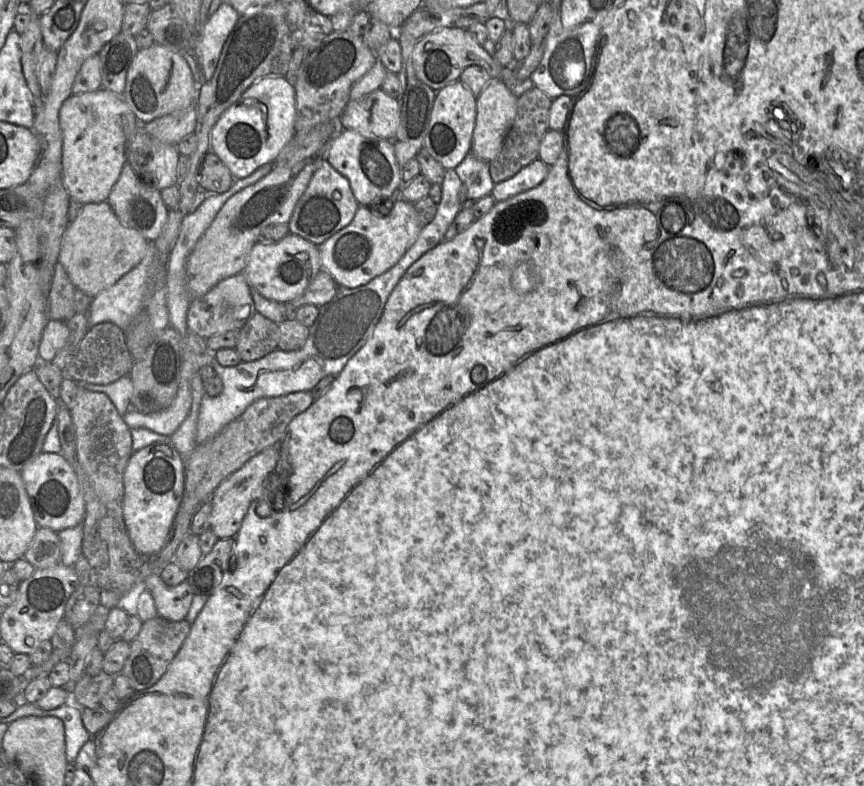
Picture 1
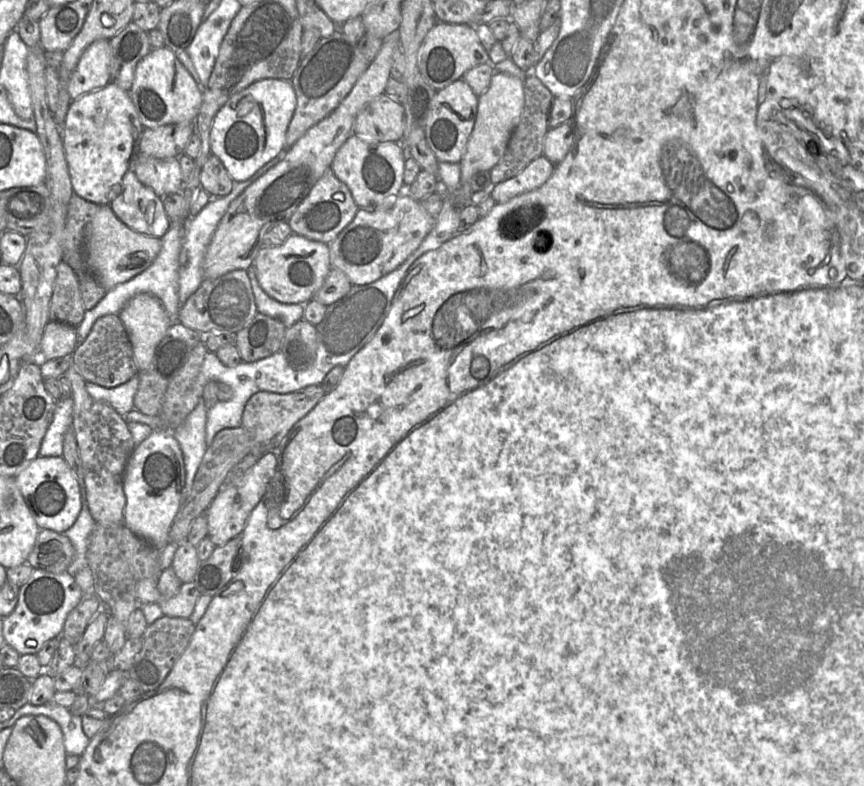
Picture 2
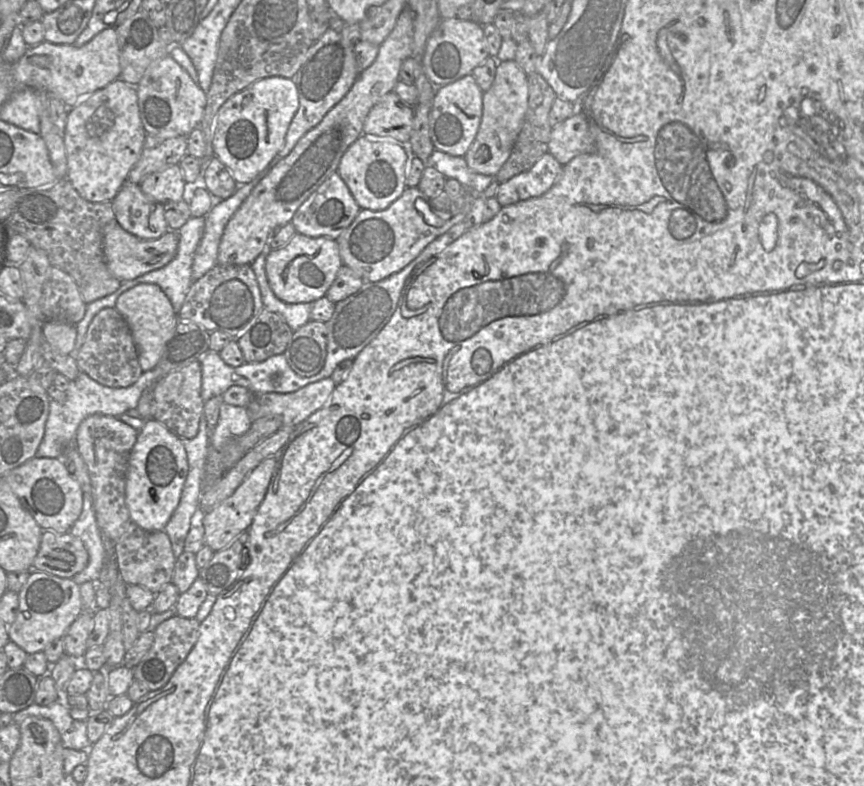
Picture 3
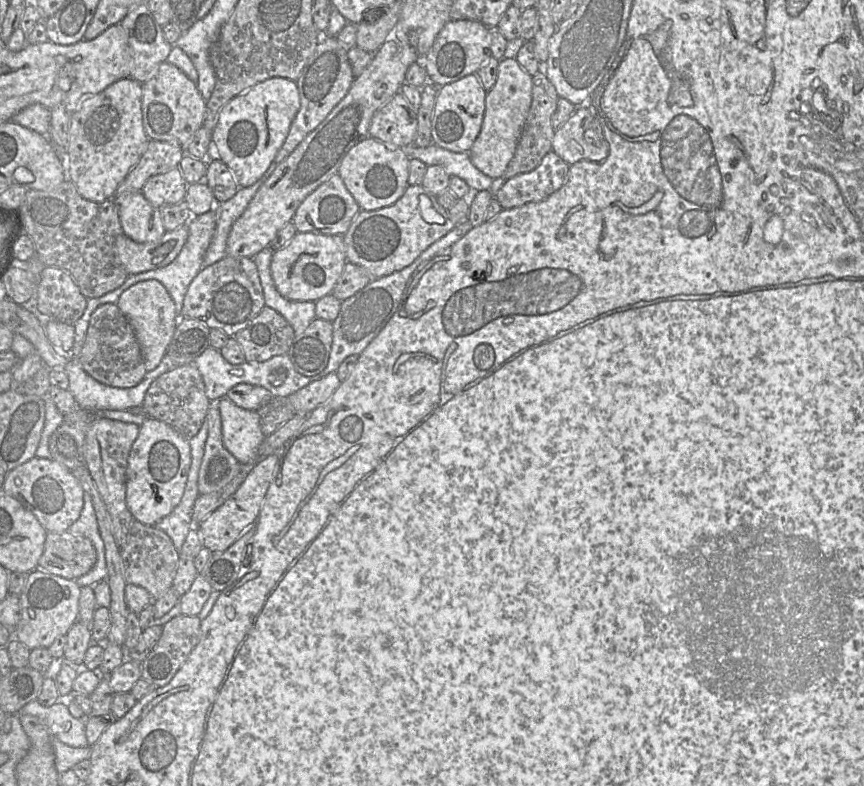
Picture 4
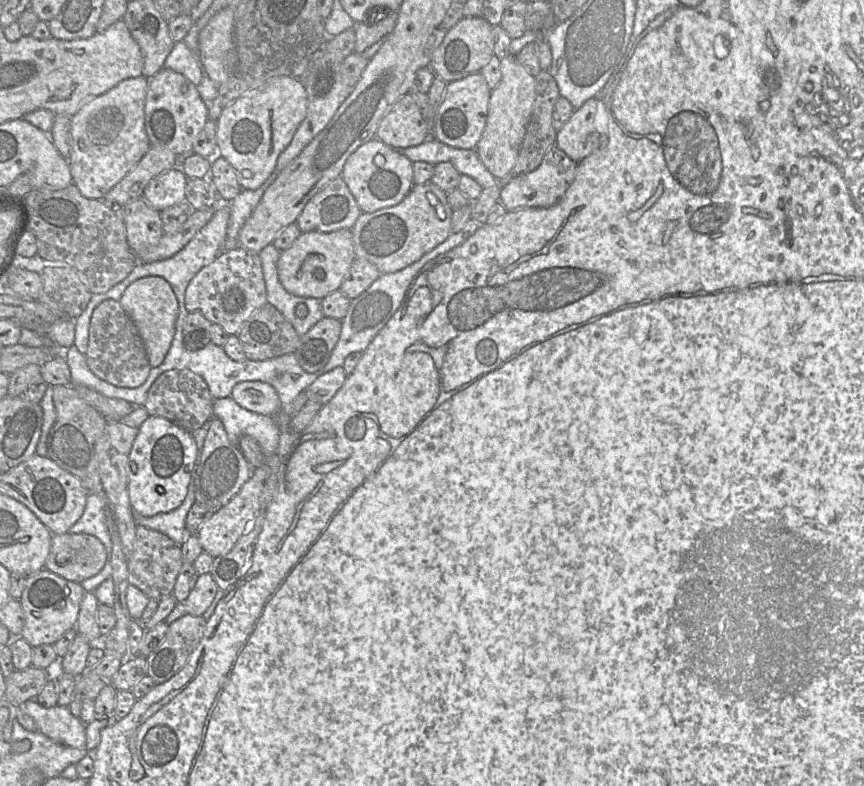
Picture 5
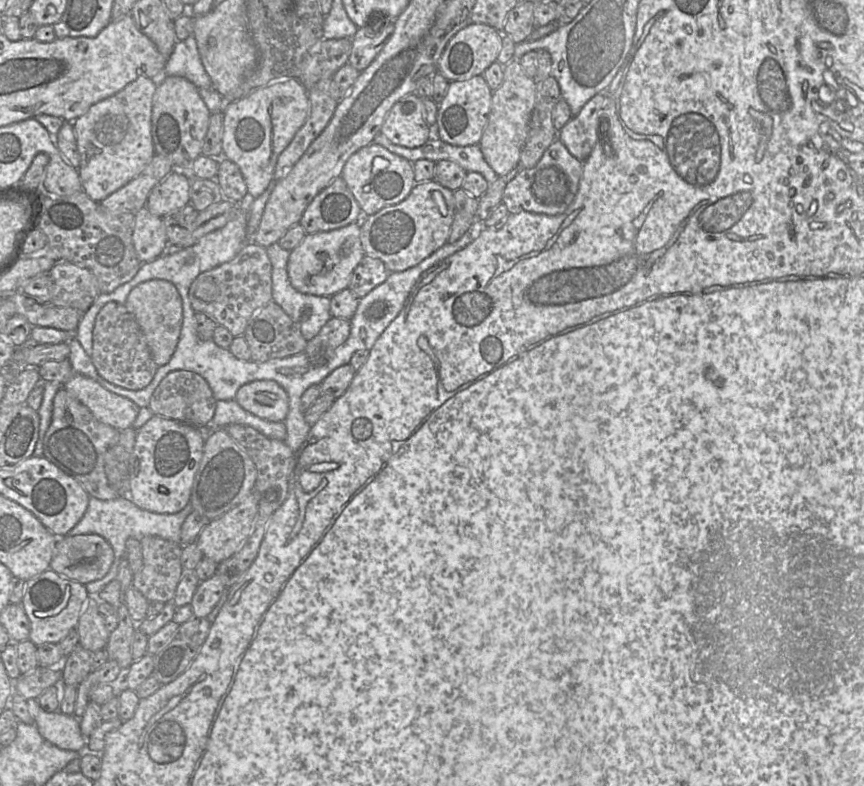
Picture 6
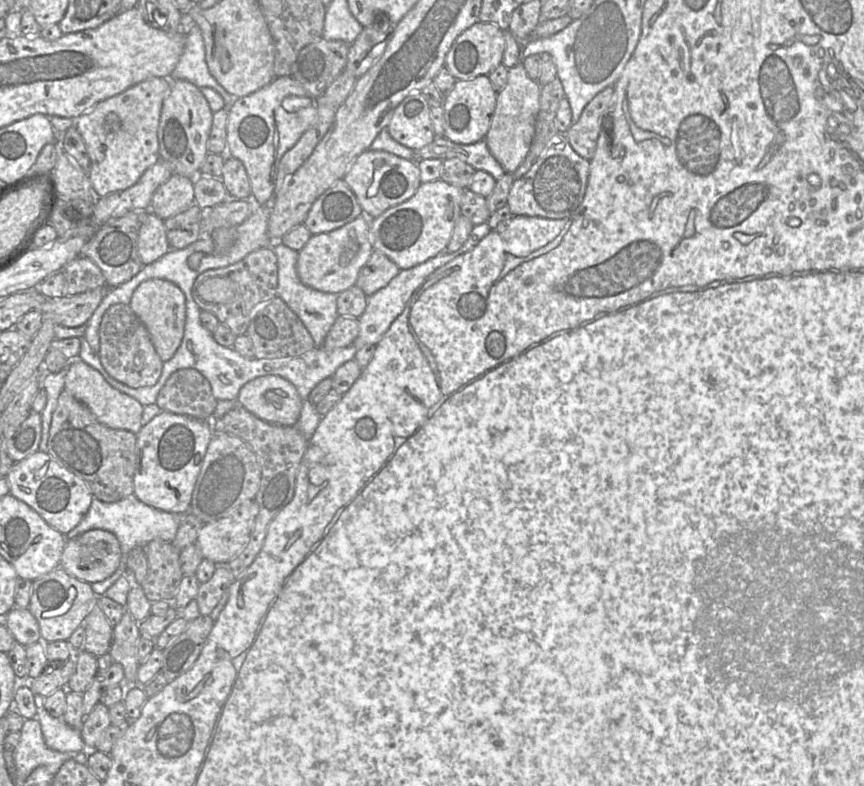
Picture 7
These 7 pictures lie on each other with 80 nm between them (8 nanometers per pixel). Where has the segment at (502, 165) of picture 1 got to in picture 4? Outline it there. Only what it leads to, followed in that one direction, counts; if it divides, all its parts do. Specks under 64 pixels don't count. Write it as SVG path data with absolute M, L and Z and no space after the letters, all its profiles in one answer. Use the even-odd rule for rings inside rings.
M541 67L532 76L531 106L515 154L503 174L503 178L506 180L534 170L540 164L543 157L552 150L552 141L555 133L555 129L552 126L552 115L557 107L558 97L556 88L547 78Z

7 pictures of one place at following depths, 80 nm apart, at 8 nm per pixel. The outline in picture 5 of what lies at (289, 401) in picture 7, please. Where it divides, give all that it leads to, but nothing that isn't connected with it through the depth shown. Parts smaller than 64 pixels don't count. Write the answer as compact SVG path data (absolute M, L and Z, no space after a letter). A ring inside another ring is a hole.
M240 382L234 386L231 398L240 407L265 416L274 416L282 408L276 390L265 382Z

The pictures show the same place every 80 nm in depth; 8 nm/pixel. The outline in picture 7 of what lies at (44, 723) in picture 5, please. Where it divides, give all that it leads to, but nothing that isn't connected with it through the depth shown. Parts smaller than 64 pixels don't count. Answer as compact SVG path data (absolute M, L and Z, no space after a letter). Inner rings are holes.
M34 694L36 717L40 722L46 745L62 753L84 753L87 749L81 737L81 730L69 726L62 718L54 718L44 707L45 697Z

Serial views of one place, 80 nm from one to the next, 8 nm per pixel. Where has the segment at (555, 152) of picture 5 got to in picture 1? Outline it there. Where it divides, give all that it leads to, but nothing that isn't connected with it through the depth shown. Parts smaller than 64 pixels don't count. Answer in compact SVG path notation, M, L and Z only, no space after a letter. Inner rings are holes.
M537 158L523 167L514 176L494 184L491 191L495 201L503 201L541 184L549 171L548 165Z

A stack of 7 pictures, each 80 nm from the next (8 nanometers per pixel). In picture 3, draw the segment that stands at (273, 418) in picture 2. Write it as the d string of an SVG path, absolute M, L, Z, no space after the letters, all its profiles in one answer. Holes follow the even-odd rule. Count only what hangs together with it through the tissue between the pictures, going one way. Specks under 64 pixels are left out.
M329 377L293 393L255 394L246 408L253 421L265 416L280 416L283 427L295 427L324 406L335 387Z

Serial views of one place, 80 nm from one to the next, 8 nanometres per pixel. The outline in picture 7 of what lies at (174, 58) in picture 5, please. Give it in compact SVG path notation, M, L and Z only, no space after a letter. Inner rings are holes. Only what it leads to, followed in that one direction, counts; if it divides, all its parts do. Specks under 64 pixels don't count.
M197 25L186 35L184 50L168 79L187 80L198 88L209 87L214 89L222 96L225 108L231 107L236 99L210 73L206 63L202 33Z

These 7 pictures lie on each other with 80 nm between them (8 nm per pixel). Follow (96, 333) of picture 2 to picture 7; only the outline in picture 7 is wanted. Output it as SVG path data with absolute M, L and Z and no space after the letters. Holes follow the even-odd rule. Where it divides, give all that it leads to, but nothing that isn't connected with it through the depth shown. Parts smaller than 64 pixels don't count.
M112 305L99 327L98 355L107 373L131 388L151 387L159 380L164 362L159 357L150 335L129 305Z

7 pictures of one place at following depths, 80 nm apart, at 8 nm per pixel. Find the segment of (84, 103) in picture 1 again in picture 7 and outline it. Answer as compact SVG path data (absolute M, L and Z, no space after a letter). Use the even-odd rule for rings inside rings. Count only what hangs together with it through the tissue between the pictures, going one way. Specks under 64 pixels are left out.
M150 77L125 91L98 102L75 120L90 158L87 172L95 197L127 189L160 159L157 130L171 80Z

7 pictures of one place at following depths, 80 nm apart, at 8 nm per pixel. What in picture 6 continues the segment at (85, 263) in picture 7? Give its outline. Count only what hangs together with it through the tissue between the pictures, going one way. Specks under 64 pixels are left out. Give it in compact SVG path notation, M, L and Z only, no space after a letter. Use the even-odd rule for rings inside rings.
M56 261L48 272L52 278L49 302L86 312L101 293L98 281L87 268L69 261Z

